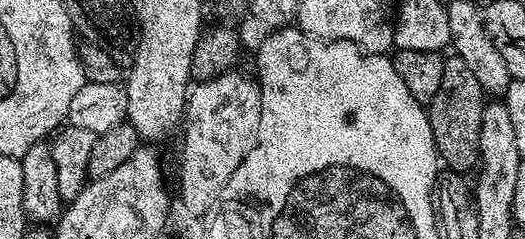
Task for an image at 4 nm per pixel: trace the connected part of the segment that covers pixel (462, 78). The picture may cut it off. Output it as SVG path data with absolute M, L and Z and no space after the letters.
M455 54L444 61L442 83L438 86L438 94L426 105L430 130L434 134L436 155L444 160L449 169L461 174L477 167L480 158L480 131L482 130L482 114L486 103L483 86L474 78L474 73L466 67L466 62Z

